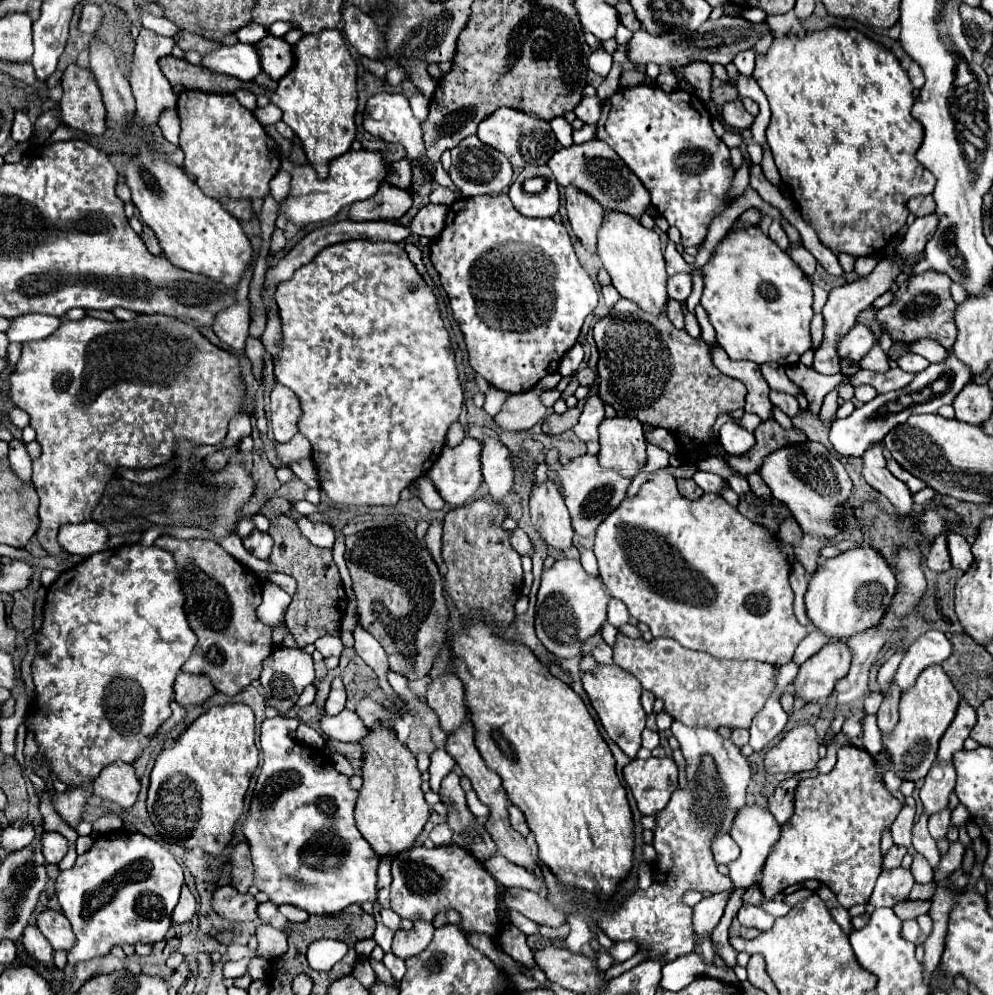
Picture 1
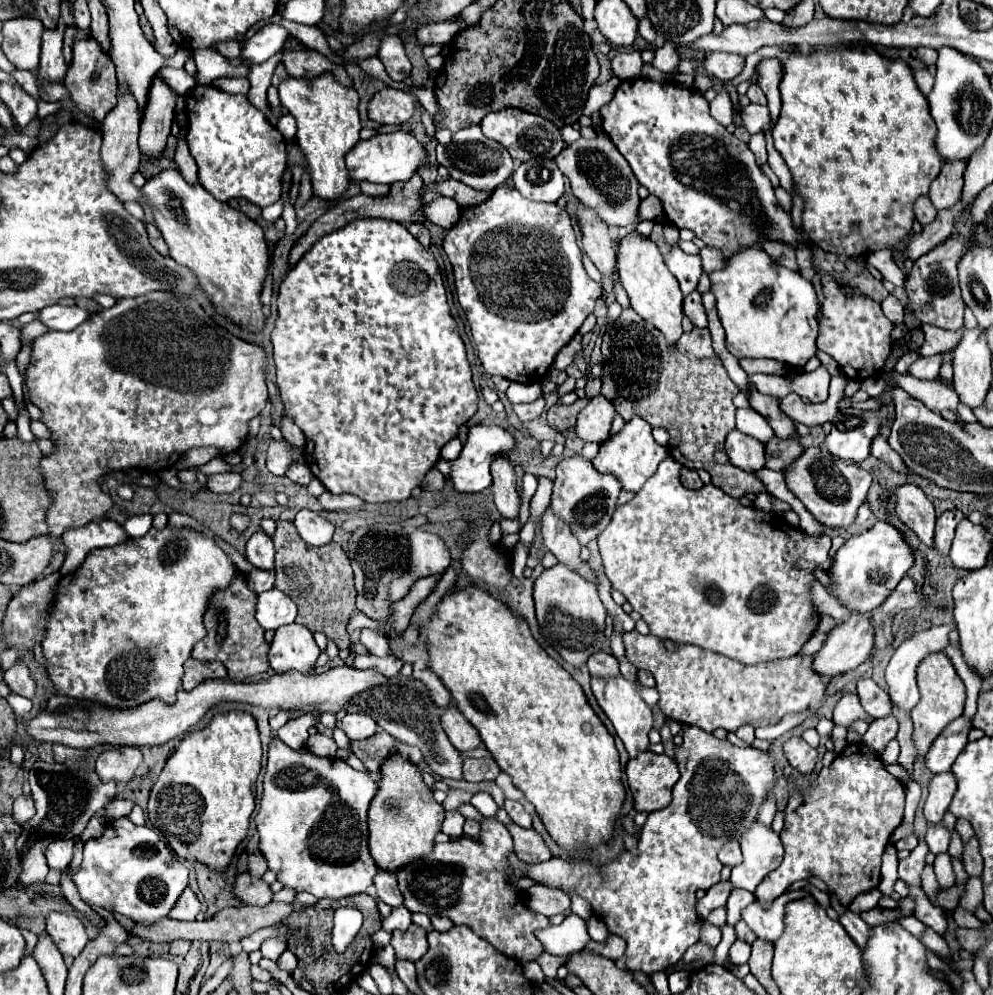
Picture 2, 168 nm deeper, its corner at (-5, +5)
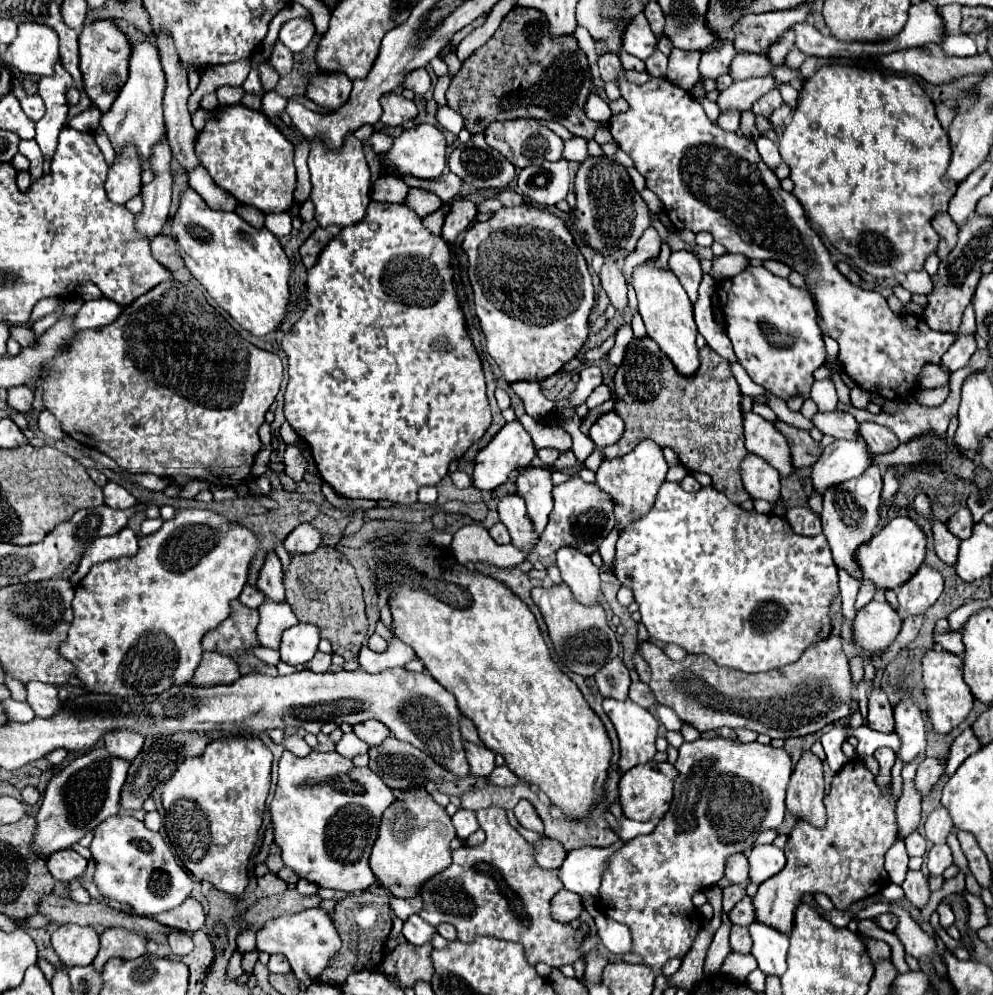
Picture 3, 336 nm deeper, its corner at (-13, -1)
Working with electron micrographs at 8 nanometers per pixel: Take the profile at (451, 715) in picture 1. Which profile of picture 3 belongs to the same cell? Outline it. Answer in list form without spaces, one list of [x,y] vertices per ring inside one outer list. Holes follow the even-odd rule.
[[[464,742],[464,748],[466,748],[470,772],[474,776],[488,776],[490,770],[494,770],[494,752],[492,750],[488,750],[482,744],[474,744],[474,742]]]

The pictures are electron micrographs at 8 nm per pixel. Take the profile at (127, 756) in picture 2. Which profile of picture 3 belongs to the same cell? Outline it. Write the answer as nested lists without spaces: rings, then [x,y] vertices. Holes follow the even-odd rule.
[[[130,730],[108,732],[104,736],[104,742],[106,742],[106,750],[110,752],[110,756],[122,758],[126,762],[132,762],[144,746],[144,738],[138,736],[138,732],[130,732]]]

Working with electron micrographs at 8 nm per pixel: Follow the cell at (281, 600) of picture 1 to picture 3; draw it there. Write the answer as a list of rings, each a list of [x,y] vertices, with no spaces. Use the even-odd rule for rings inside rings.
[[[264,600],[258,608],[260,612],[260,624],[258,624],[258,642],[266,648],[278,650],[282,632],[294,624],[298,624],[296,614],[286,602],[274,602],[274,600]]]

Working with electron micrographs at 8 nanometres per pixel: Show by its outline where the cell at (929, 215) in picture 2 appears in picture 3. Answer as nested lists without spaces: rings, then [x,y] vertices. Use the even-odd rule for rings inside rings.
[[[940,212],[932,218],[932,228],[938,232],[940,236],[940,244],[938,244],[938,250],[936,254],[944,260],[950,250],[956,246],[956,240],[958,240],[958,226],[952,222],[952,218],[946,214],[946,212]]]

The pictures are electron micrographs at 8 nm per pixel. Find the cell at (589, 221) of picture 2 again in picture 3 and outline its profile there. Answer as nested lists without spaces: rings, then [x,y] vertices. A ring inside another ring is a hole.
[[[606,256],[606,260],[604,260],[604,266],[600,270],[600,284],[606,290],[610,302],[614,304],[616,310],[628,308],[628,298],[626,298],[628,286],[624,282],[620,264],[612,256]]]

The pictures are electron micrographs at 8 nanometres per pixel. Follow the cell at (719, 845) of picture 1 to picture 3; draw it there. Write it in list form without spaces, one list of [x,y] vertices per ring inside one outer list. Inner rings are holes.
[[[732,854],[728,860],[726,860],[726,878],[732,882],[732,884],[742,884],[748,880],[748,860],[744,854]]]

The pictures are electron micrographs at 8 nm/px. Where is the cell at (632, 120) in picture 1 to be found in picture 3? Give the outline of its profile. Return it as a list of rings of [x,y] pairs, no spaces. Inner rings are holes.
[[[606,54],[598,60],[600,76],[604,82],[614,80],[616,74],[620,78],[620,92],[630,104],[628,112],[614,114],[608,122],[610,132],[616,144],[634,160],[634,168],[646,178],[646,186],[662,200],[664,212],[672,220],[676,230],[688,228],[696,232],[710,232],[714,242],[722,244],[732,254],[742,254],[748,260],[780,260],[788,264],[792,270],[806,276],[808,290],[812,292],[816,306],[822,314],[824,334],[834,338],[840,344],[840,364],[842,370],[866,392],[878,394],[886,400],[902,400],[906,392],[916,384],[916,376],[920,374],[926,362],[938,364],[946,348],[952,346],[954,334],[930,330],[922,316],[910,314],[894,314],[886,298],[872,290],[862,290],[852,286],[832,264],[826,246],[822,244],[820,236],[810,228],[802,206],[798,200],[788,194],[780,192],[780,182],[776,174],[762,162],[754,140],[746,136],[738,136],[736,132],[722,130],[716,122],[712,122],[700,102],[694,96],[666,78],[650,78],[646,84],[636,86],[628,84],[624,78],[622,64],[616,54]]]

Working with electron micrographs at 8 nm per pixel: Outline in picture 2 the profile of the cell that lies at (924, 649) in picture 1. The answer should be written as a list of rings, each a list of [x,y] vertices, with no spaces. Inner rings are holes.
[[[952,624],[932,626],[932,628],[924,630],[924,632],[918,632],[918,634],[912,636],[912,638],[908,638],[906,642],[902,642],[902,644],[896,648],[896,652],[894,652],[894,656],[892,656],[892,660],[890,660],[888,668],[886,668],[888,696],[890,696],[890,700],[892,700],[894,706],[898,706],[898,708],[904,710],[904,712],[910,712],[910,710],[918,704],[920,694],[918,694],[918,686],[916,686],[916,668],[918,668],[918,664],[924,660],[924,656],[928,656],[928,654],[932,654],[932,652],[942,652],[942,650],[948,646],[948,632],[950,632],[950,630],[952,630]]]

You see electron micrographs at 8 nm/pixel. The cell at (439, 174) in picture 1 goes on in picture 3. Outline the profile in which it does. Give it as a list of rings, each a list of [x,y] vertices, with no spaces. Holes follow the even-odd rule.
[[[386,94],[386,96],[382,96],[380,104],[382,104],[382,110],[384,110],[380,120],[386,126],[400,126],[408,120],[414,120],[416,114],[418,114],[416,104],[412,100],[406,100],[400,94]]]

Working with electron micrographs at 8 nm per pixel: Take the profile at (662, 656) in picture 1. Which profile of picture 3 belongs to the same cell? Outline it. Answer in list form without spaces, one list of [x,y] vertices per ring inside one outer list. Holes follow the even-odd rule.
[[[830,636],[822,644],[808,648],[802,658],[790,666],[770,672],[748,674],[718,666],[706,654],[688,654],[684,660],[670,660],[660,646],[640,642],[636,652],[650,664],[650,688],[658,704],[672,708],[678,718],[700,732],[718,728],[750,728],[770,738],[808,736],[824,726],[850,716],[850,670],[848,658],[842,650],[842,638]]]

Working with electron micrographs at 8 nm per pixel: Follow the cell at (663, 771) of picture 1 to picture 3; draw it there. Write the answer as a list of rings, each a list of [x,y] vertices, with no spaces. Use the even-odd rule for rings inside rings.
[[[648,762],[634,766],[634,770],[628,770],[622,780],[620,780],[620,804],[630,820],[660,820],[670,808],[672,792],[674,792],[674,782],[678,778],[678,770],[670,762]]]

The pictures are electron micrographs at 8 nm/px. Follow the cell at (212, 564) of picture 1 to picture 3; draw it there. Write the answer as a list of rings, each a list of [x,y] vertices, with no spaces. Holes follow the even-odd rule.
[[[232,600],[230,616],[214,630],[210,630],[204,640],[202,648],[208,652],[220,652],[230,656],[238,666],[250,666],[254,670],[266,666],[260,658],[250,654],[252,648],[260,646],[256,636],[258,626],[258,610],[244,606],[240,600]]]

